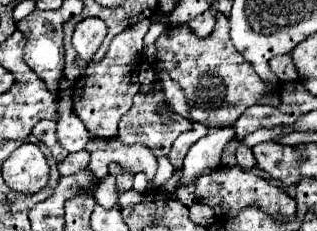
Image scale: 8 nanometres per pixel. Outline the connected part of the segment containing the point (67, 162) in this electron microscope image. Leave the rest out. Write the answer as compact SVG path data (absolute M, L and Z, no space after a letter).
M81 150L81 152L69 154L63 162L57 164L57 168L59 168L61 176L67 176L67 174L75 174L75 172L83 170L87 166L87 162L89 162L89 154L87 154L87 150Z

